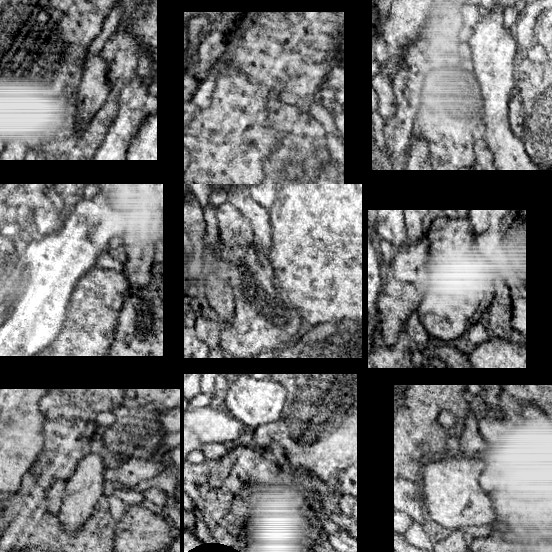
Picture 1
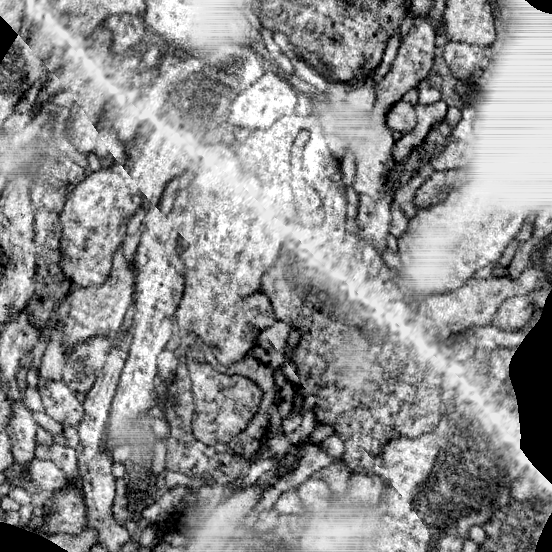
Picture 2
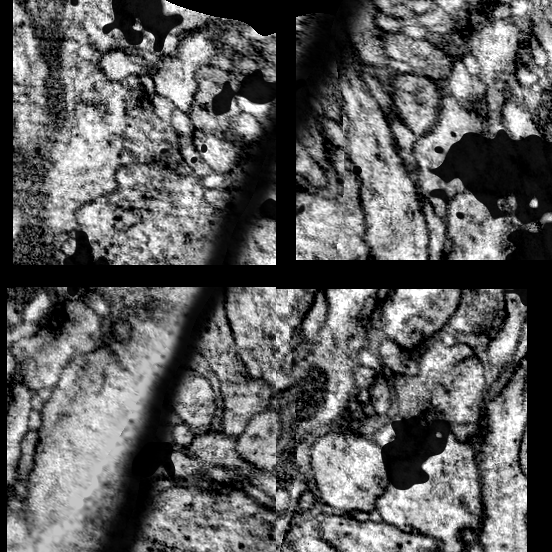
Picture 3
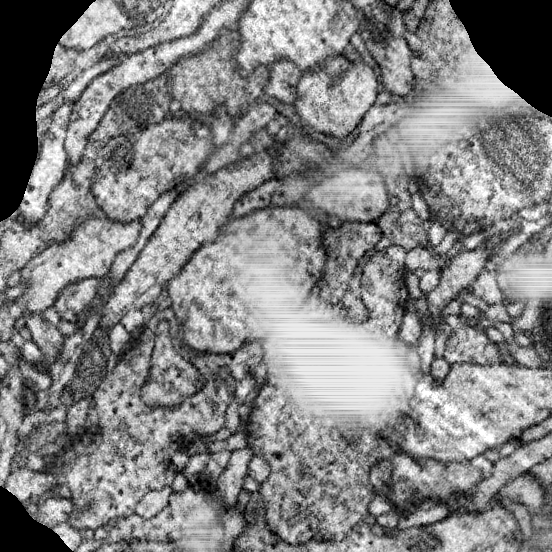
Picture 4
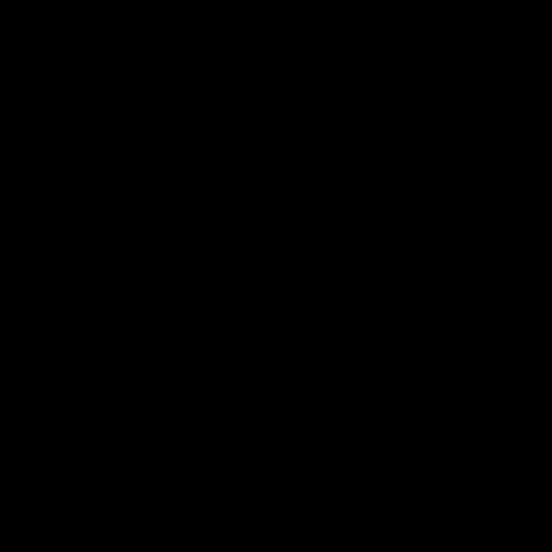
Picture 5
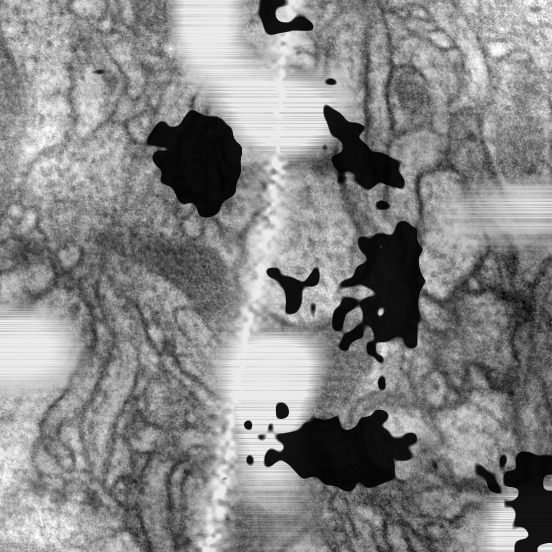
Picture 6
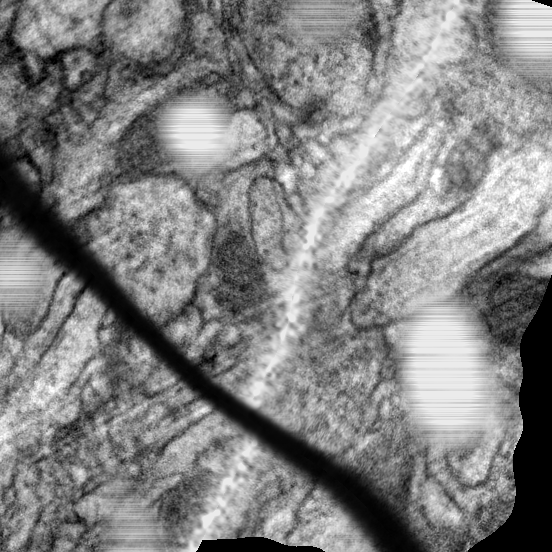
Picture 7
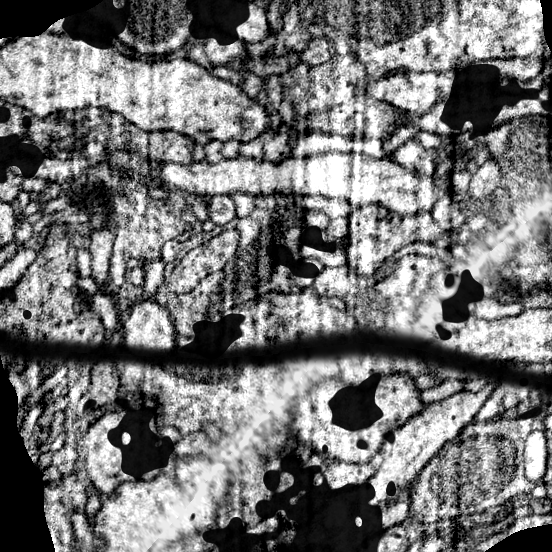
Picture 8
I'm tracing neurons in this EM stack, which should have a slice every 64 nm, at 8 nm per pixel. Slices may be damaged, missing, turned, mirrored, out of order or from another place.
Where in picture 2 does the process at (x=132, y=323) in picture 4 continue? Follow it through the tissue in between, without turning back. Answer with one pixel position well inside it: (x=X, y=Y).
(x=167, y=359)

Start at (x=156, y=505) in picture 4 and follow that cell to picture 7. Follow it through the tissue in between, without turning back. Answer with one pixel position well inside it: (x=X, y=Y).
(x=210, y=461)

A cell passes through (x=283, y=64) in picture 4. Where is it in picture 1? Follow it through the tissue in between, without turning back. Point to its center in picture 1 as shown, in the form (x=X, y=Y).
(x=493, y=430)

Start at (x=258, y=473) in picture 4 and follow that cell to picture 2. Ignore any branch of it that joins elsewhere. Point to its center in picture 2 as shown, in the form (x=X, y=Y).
(x=332, y=447)

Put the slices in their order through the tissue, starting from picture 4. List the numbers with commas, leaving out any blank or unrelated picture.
4, 3, 2, 6, 7, 8, 1

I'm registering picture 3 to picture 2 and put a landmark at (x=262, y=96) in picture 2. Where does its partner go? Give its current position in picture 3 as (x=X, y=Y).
(x=269, y=450)

